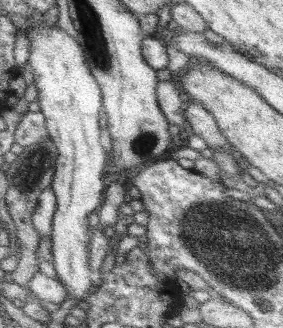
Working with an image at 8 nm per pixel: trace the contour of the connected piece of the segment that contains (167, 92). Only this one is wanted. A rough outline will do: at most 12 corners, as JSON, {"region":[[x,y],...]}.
{"region":[[158,80],[156,97],[168,123],[184,130],[183,92]]}

